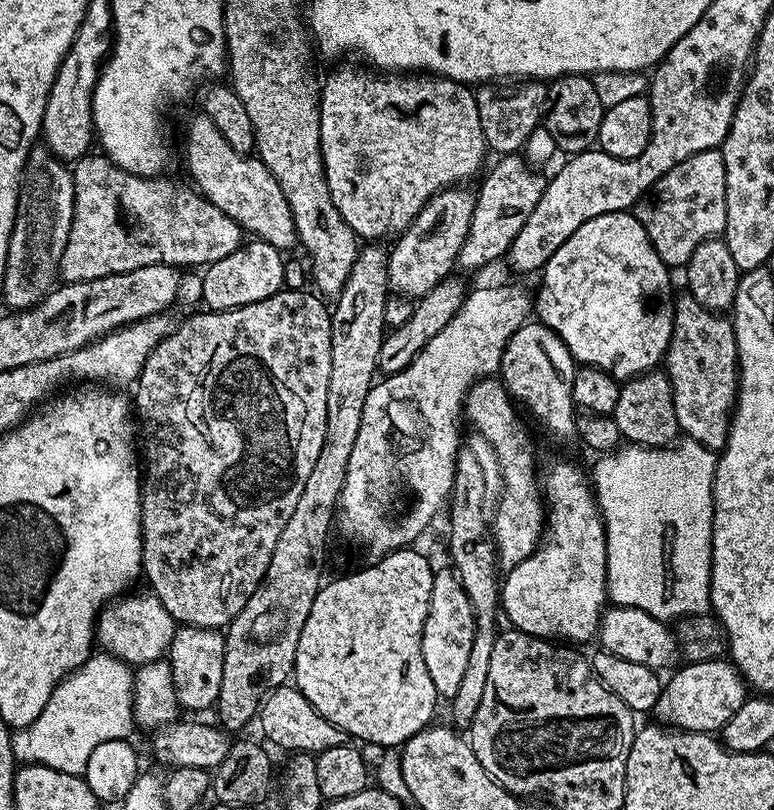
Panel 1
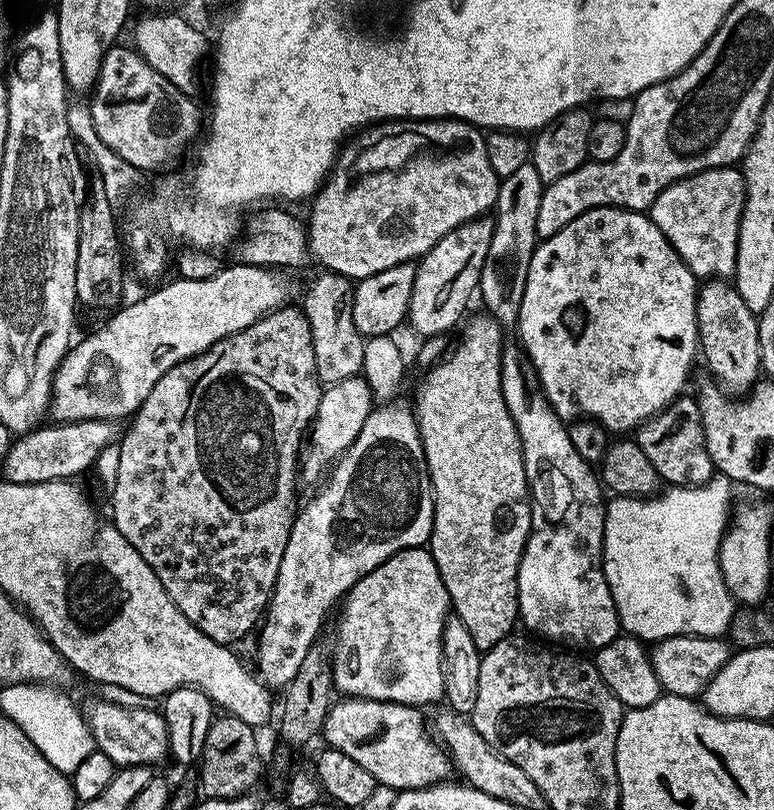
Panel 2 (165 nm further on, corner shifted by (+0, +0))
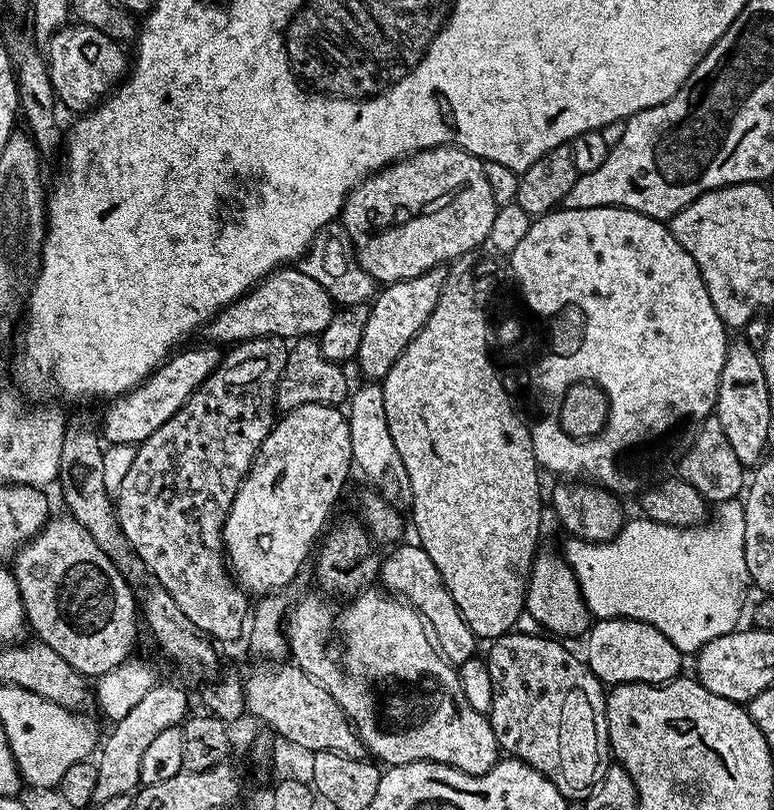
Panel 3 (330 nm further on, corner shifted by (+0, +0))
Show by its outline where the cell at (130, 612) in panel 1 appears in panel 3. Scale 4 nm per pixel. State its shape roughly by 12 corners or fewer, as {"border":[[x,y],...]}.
{"border":[[72,515],[14,557],[35,639],[85,678],[136,644],[137,593]]}

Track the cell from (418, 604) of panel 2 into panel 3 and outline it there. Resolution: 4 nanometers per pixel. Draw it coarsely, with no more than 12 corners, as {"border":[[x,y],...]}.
{"border":[[403,544],[383,557],[379,583],[411,604],[441,654],[477,655],[430,554]]}

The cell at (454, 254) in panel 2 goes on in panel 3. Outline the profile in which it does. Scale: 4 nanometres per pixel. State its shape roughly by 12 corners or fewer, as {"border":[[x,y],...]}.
{"border":[[443,267],[379,289],[354,357],[383,381],[438,306]]}

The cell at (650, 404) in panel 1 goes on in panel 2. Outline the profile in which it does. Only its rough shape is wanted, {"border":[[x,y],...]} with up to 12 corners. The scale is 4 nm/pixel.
{"border":[[681,394],[635,429],[665,485],[710,482],[695,395]]}

